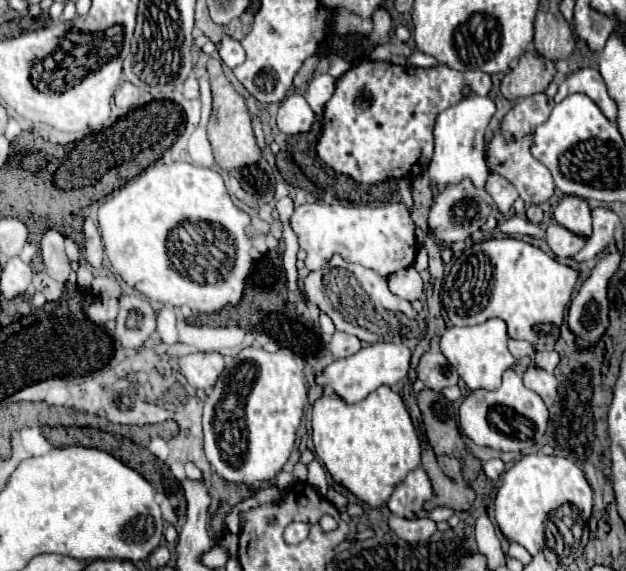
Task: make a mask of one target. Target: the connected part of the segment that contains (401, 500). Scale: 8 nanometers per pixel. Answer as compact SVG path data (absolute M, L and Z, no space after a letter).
M417 467L399 485L395 485L395 491L387 501L387 507L391 509L391 513L405 519L427 517L423 503L431 499L431 495L433 491L431 491L429 477L421 467Z

